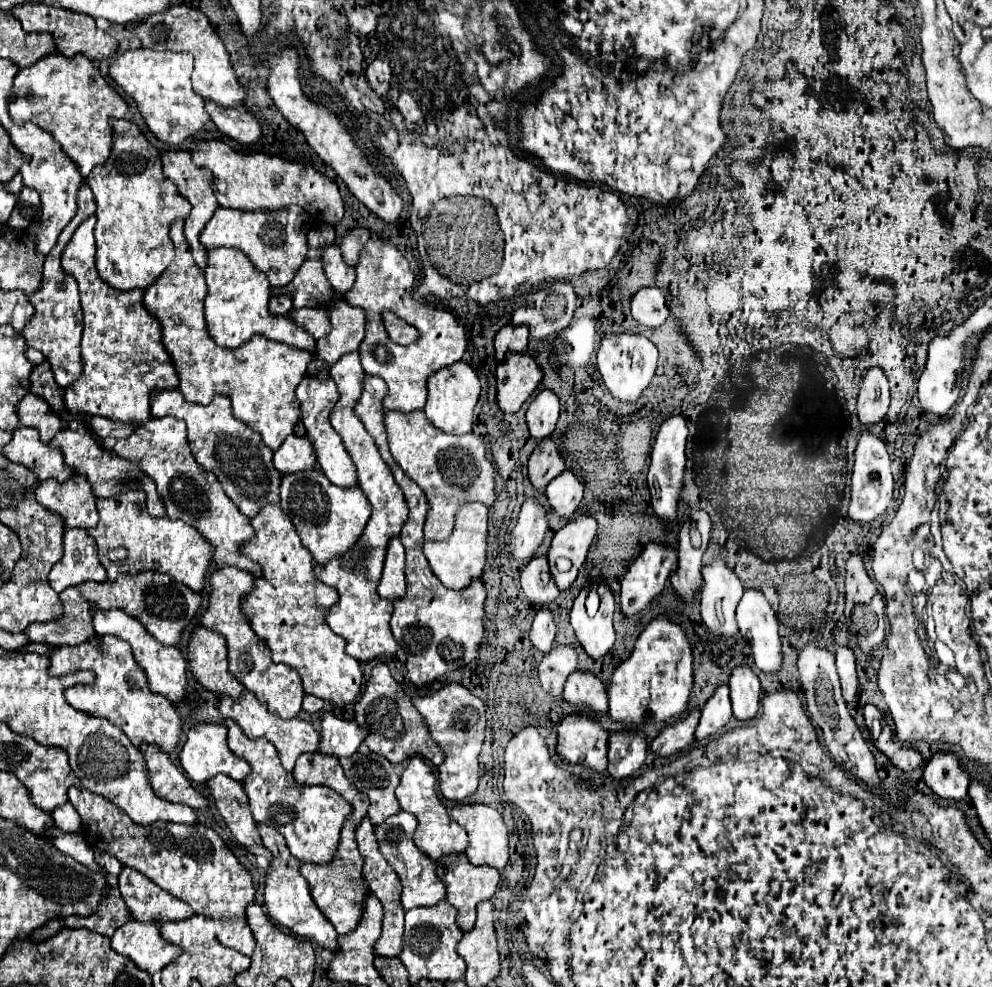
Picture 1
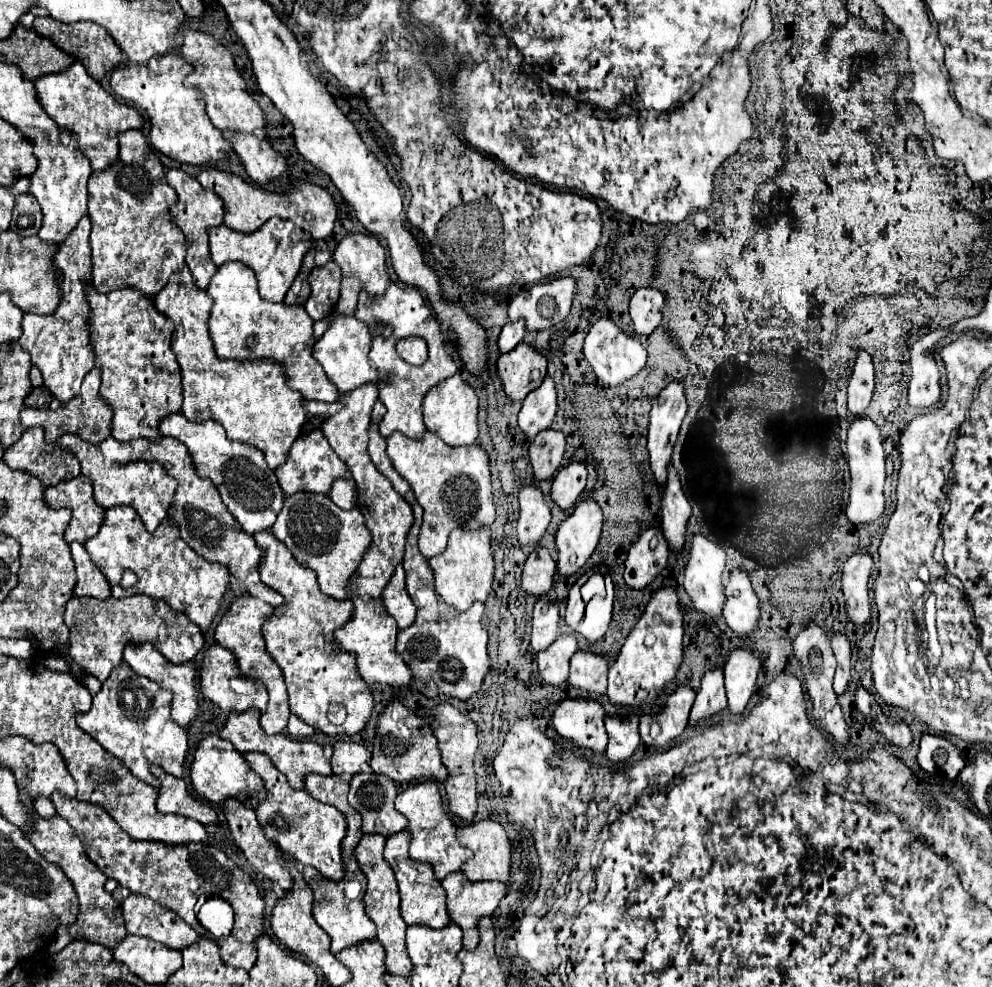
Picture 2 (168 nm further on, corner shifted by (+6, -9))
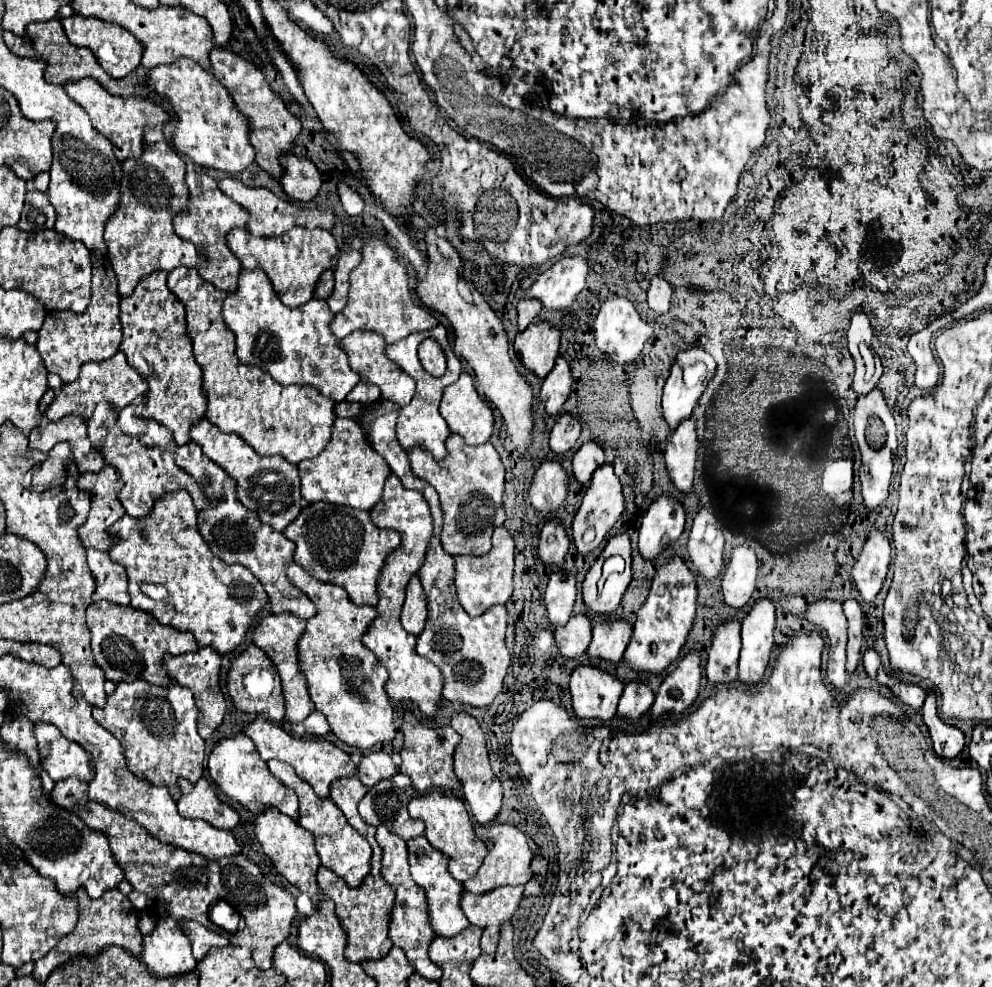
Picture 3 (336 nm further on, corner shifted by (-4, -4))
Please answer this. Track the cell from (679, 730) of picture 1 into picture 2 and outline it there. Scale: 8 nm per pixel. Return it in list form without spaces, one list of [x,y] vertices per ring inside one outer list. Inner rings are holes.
[[[679,686],[673,694],[667,696],[665,708],[659,714],[641,716],[641,724],[639,724],[641,740],[649,748],[665,748],[671,740],[675,740],[687,728],[693,702],[695,702],[695,692],[689,686]],[[653,722],[657,722],[661,726],[661,732],[657,738],[651,738],[651,734],[649,734]]]

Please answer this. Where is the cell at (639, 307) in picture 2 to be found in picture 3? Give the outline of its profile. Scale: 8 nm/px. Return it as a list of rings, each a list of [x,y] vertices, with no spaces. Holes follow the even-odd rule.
[[[653,277],[651,287],[647,291],[649,307],[657,313],[667,313],[671,303],[671,293],[673,293],[673,287],[663,277]]]

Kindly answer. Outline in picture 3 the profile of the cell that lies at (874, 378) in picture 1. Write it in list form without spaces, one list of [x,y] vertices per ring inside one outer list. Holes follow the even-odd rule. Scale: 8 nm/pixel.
[[[855,313],[849,321],[847,329],[847,349],[855,361],[855,377],[853,377],[853,391],[857,395],[865,395],[873,387],[883,373],[881,361],[871,349],[873,329],[865,313]]]

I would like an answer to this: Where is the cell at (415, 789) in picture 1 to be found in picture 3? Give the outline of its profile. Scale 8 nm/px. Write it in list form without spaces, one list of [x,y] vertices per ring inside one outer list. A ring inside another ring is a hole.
[[[431,791],[427,795],[417,795],[411,799],[409,803],[409,815],[413,819],[419,819],[425,823],[425,837],[429,839],[429,843],[439,849],[441,853],[445,853],[447,857],[453,857],[449,861],[449,873],[459,879],[465,881],[469,877],[475,875],[475,871],[481,867],[485,855],[487,855],[487,847],[485,843],[475,835],[471,817],[463,805],[463,801],[455,795],[445,795],[441,791]]]

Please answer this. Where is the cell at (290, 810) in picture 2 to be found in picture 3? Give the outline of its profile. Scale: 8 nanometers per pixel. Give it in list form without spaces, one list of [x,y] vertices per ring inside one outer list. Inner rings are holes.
[[[271,759],[269,763],[269,771],[281,781],[285,783],[289,789],[293,789],[299,797],[299,825],[305,827],[307,831],[311,831],[315,835],[317,841],[317,853],[321,857],[323,867],[335,871],[339,877],[345,879],[347,885],[351,887],[359,887],[365,879],[365,875],[371,871],[371,845],[367,843],[367,839],[363,835],[359,835],[349,823],[347,819],[343,819],[343,813],[335,807],[335,803],[331,799],[321,799],[315,795],[315,791],[311,789],[311,785],[307,781],[303,781],[301,777],[297,777],[297,773],[281,763]]]

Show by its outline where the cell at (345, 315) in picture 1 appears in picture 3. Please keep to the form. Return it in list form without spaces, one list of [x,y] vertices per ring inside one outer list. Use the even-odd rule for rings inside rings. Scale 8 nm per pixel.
[[[355,331],[351,335],[347,335],[341,345],[345,347],[347,355],[349,355],[349,363],[351,363],[351,369],[357,371],[365,381],[369,383],[375,383],[379,389],[381,389],[381,397],[387,399],[387,401],[393,401],[397,403],[399,407],[405,407],[413,393],[415,393],[415,381],[397,365],[393,363],[387,355],[385,355],[385,349],[387,349],[387,343],[383,339],[383,335],[375,333],[375,331]]]

